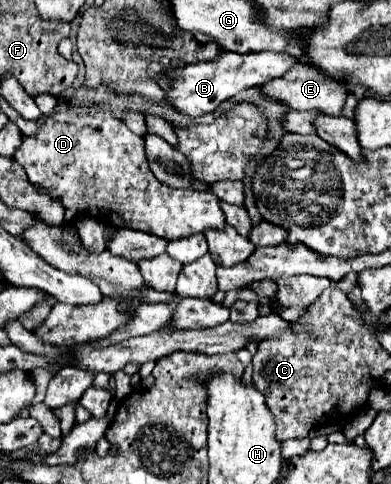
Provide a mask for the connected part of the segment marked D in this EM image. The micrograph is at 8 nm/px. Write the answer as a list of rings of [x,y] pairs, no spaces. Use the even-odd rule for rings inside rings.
[[[69,108],[57,110],[47,118],[47,124],[35,136],[23,136],[23,144],[17,150],[17,162],[25,168],[29,180],[47,188],[51,196],[63,202],[65,220],[71,222],[77,214],[89,214],[97,218],[97,212],[117,228],[131,228],[141,232],[151,232],[155,236],[167,236],[169,240],[181,240],[191,234],[205,230],[223,230],[225,214],[221,210],[221,200],[213,192],[197,192],[171,188],[155,178],[149,170],[149,162],[143,150],[143,138],[133,134],[119,118],[107,110],[97,112],[73,112]]]

